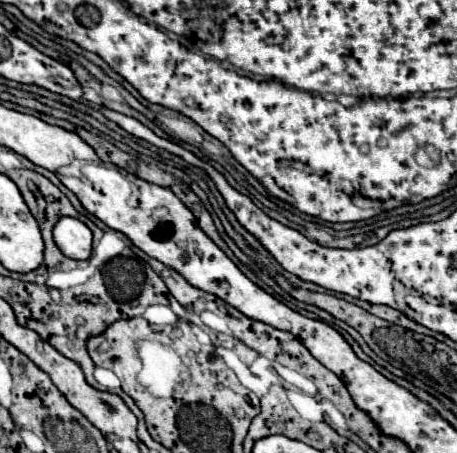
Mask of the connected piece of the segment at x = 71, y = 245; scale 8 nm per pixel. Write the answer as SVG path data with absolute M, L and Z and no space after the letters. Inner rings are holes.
M61 217L53 229L53 239L61 253L69 259L89 259L91 255L91 231L85 223L73 217Z

